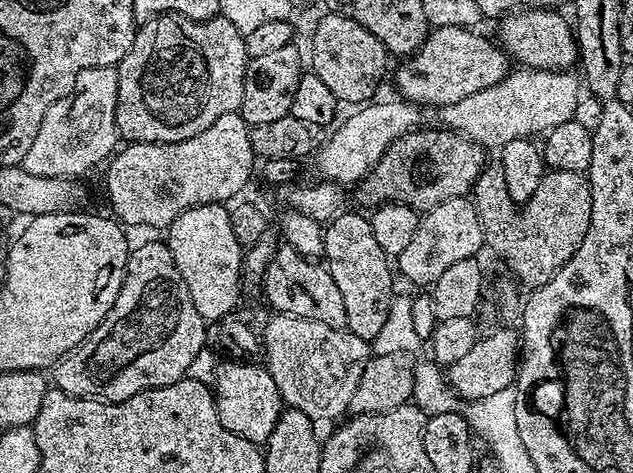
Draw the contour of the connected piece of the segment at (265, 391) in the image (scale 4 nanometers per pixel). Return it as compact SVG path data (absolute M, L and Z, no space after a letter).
M221 361L216 368L214 397L218 420L222 420L222 428L226 428L226 432L234 432L234 436L242 436L242 440L267 443L282 409L278 384L274 384L274 376L270 376L267 365Z

